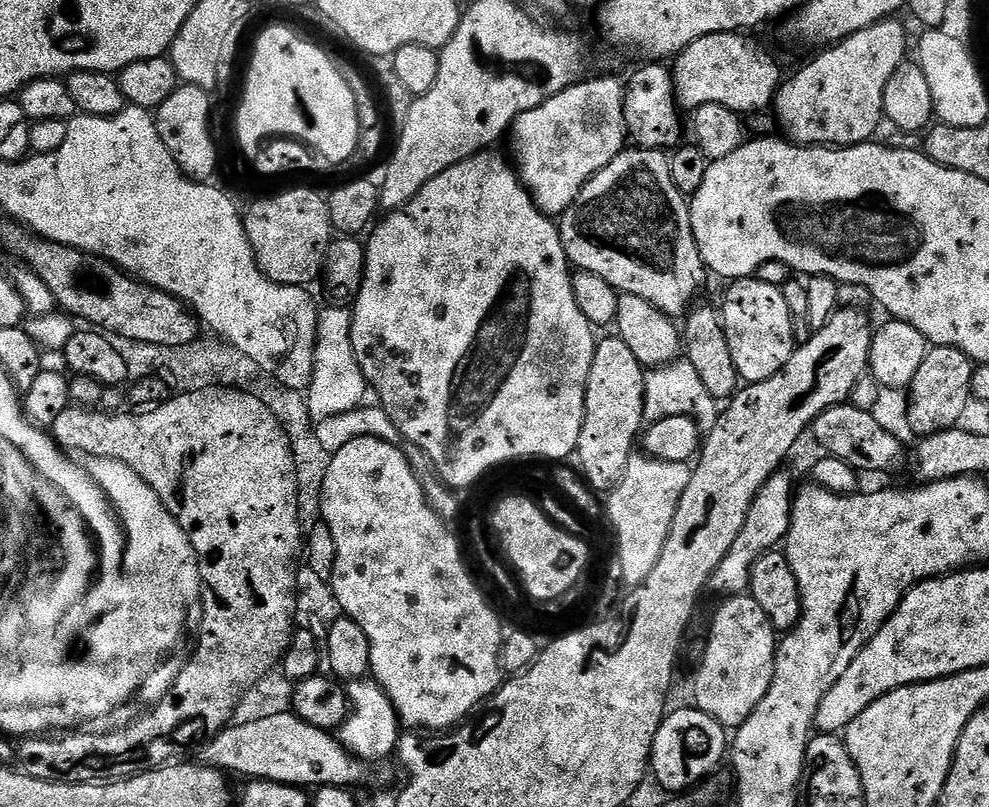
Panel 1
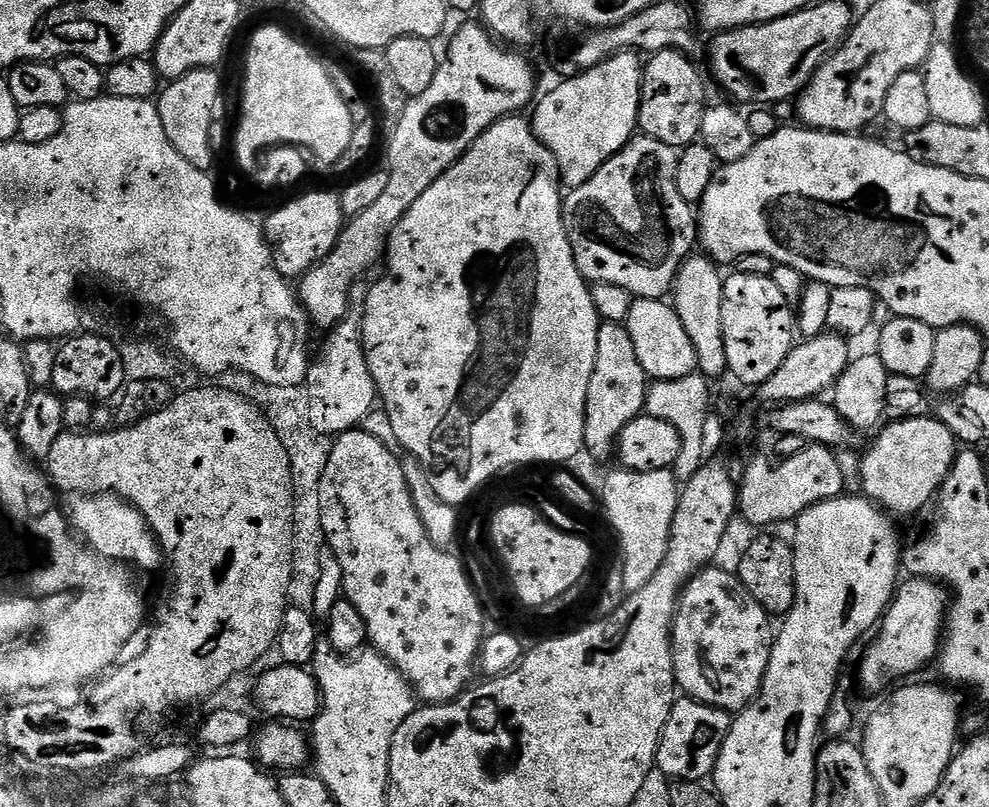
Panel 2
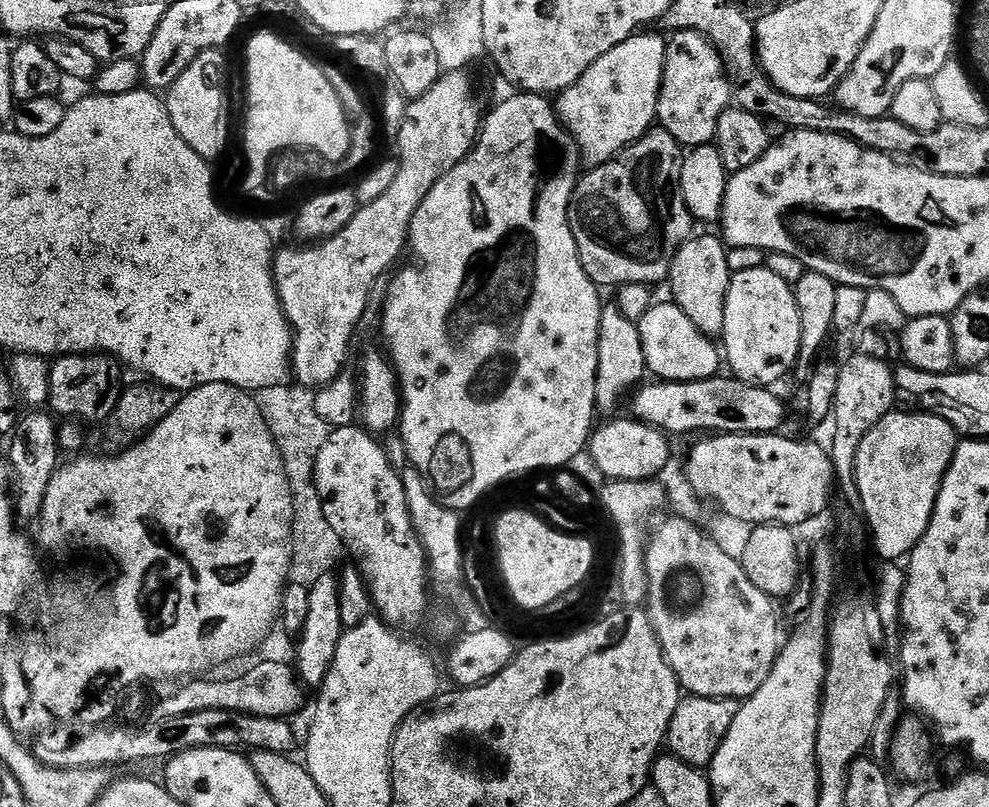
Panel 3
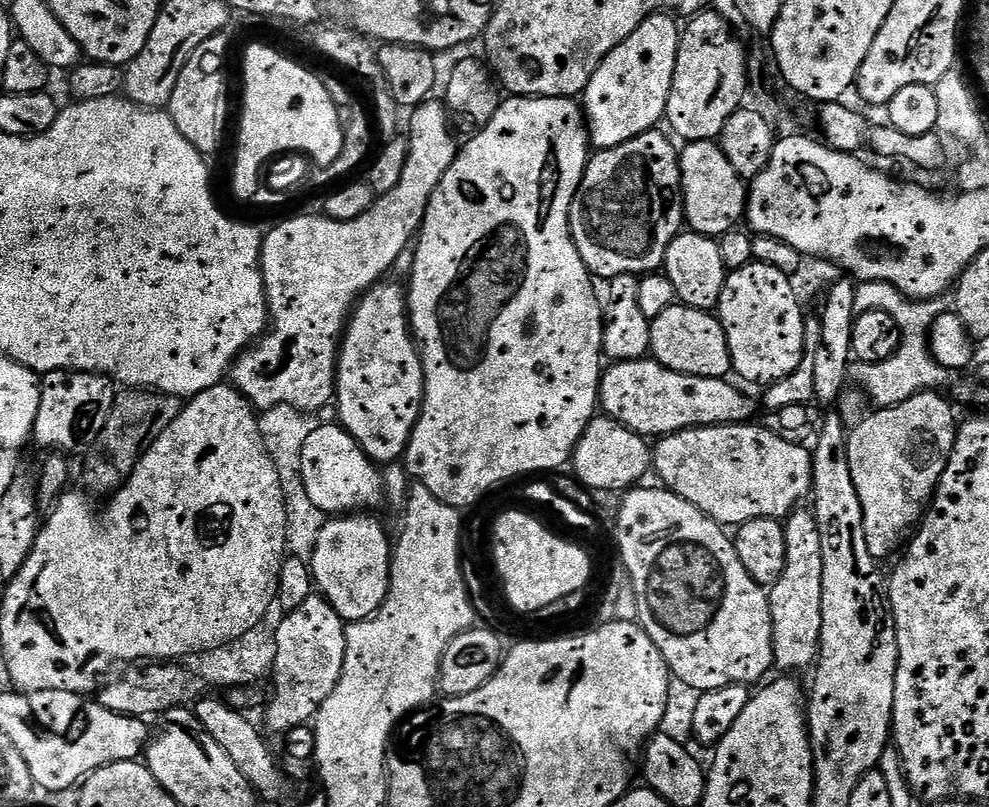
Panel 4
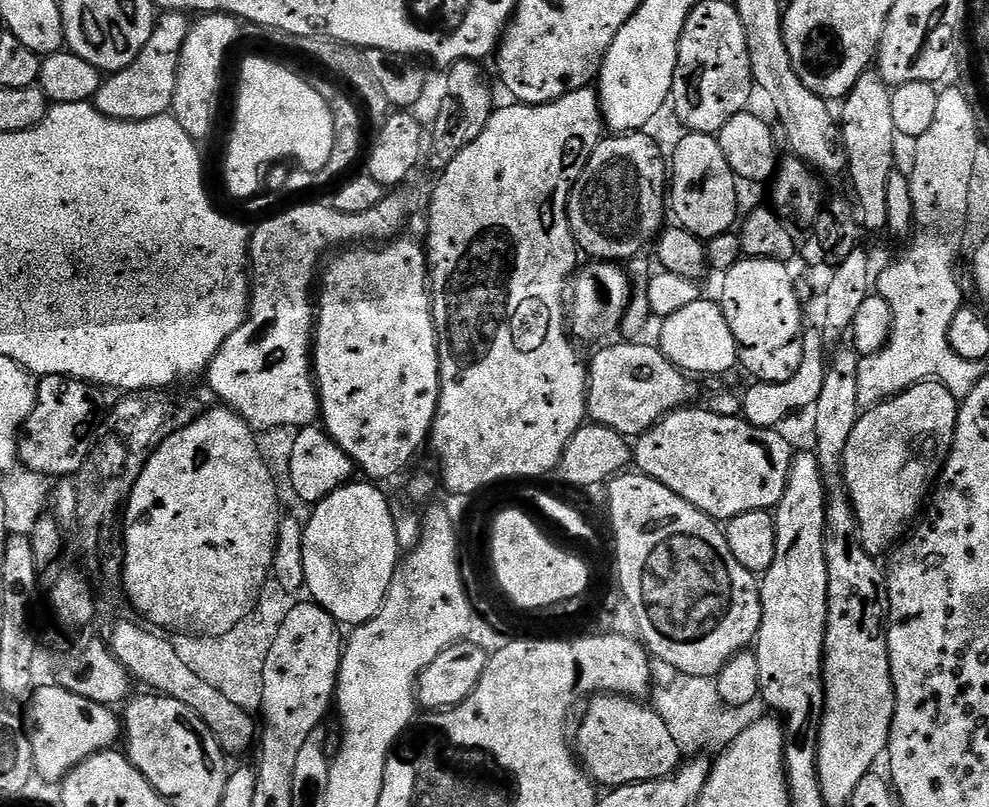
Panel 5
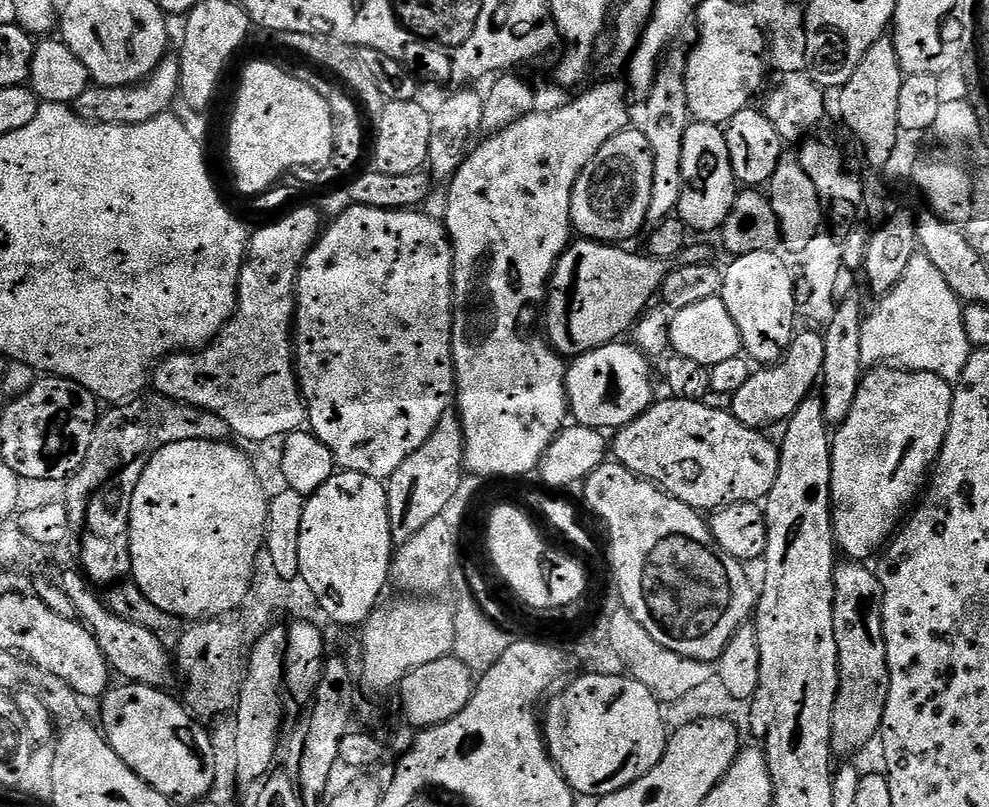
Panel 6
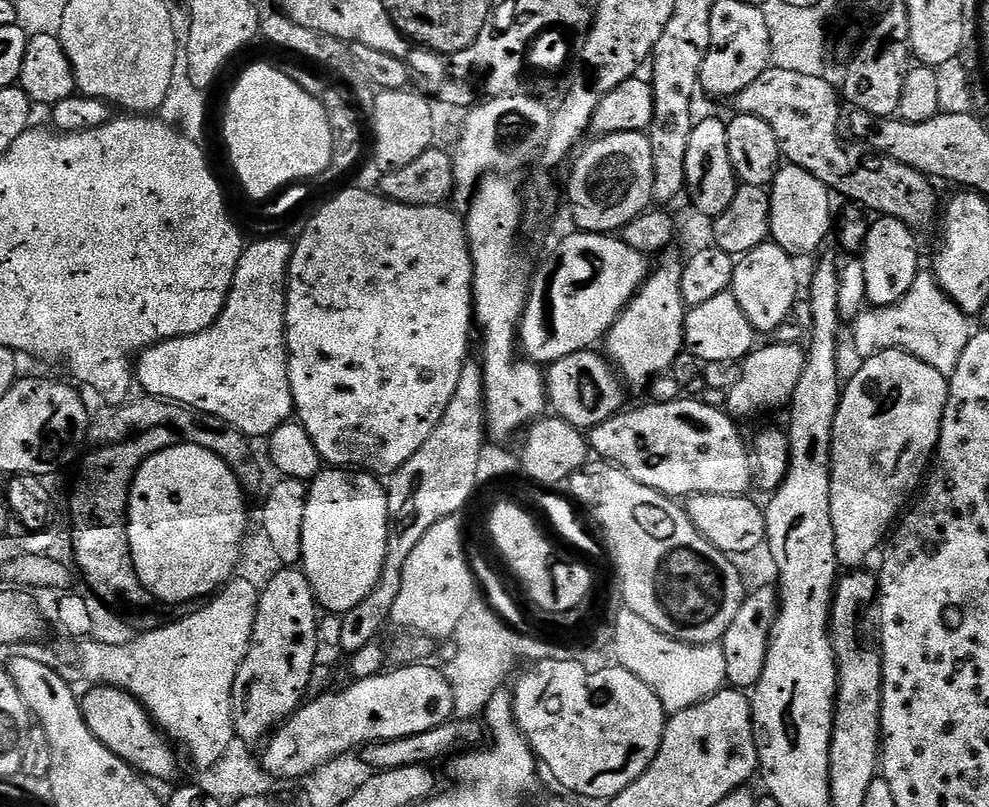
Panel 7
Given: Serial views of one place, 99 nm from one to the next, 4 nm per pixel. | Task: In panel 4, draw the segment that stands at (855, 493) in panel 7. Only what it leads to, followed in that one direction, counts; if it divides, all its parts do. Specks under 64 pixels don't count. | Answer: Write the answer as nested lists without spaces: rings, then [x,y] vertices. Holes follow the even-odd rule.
[[[936,390],[918,392],[898,406],[873,411],[847,433],[851,477],[862,504],[866,545],[877,562],[884,562],[887,556],[895,557],[924,519],[926,505],[939,486],[948,465],[948,455],[956,445],[958,419],[940,395]]]

